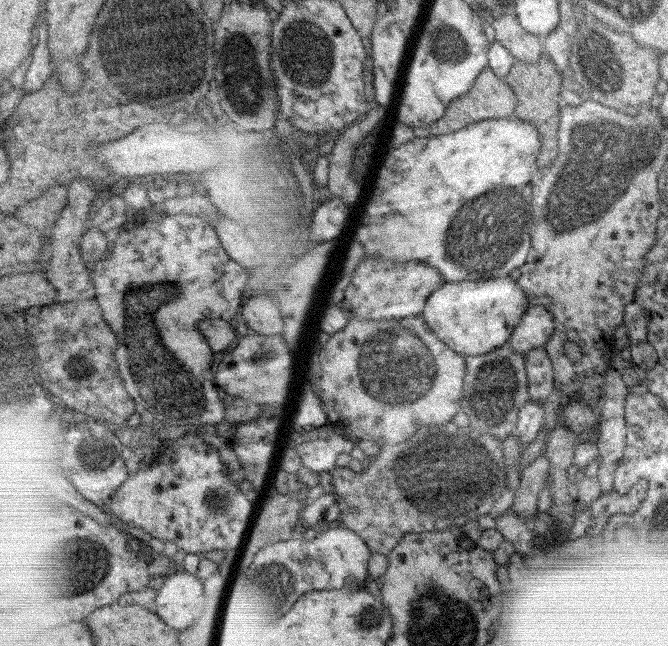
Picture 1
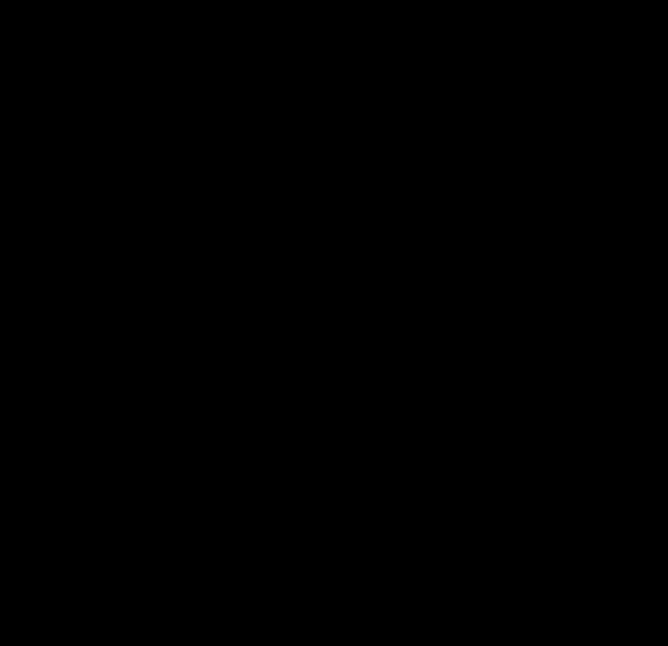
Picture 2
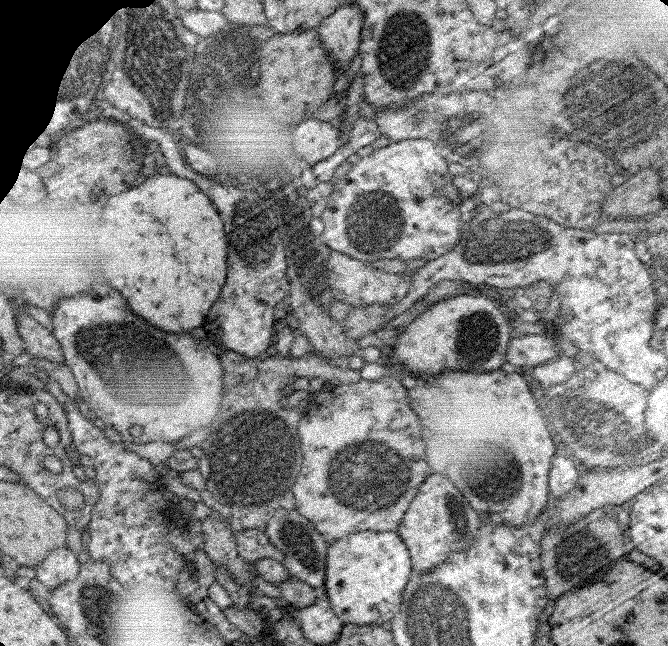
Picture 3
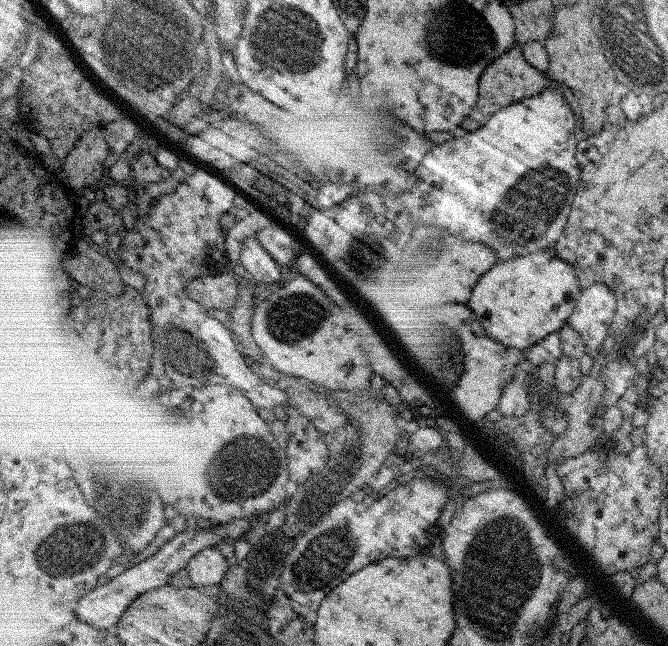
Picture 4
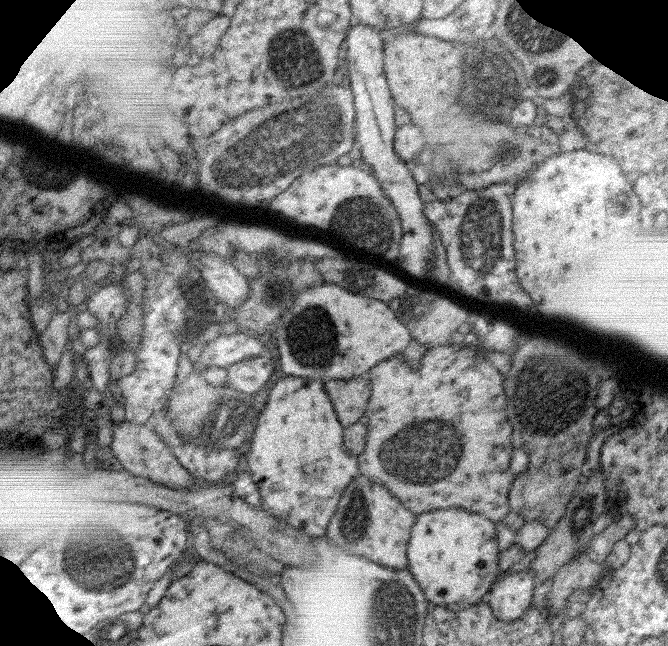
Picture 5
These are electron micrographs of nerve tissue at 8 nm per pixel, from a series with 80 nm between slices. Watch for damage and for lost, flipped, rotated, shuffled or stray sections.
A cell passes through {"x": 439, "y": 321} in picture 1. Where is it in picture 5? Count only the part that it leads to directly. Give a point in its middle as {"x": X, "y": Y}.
{"x": 454, "y": 556}

